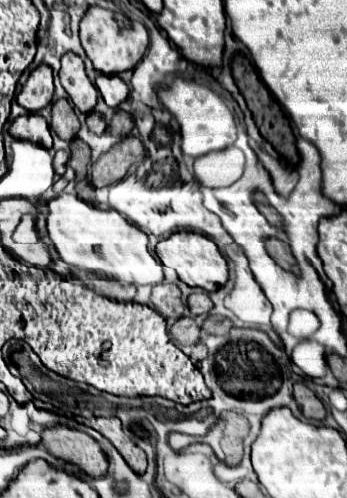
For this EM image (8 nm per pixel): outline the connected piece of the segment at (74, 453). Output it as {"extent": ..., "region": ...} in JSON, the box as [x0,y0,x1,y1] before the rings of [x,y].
{"extent":[42,426,108,478],"region":[[[66,426],[46,428],[42,434],[42,444],[56,456],[70,464],[76,464],[92,478],[100,478],[108,472],[108,460],[100,448],[100,444],[78,430],[70,430]]]}

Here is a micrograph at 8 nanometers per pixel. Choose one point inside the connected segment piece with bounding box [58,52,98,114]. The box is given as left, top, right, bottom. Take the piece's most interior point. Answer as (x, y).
(82, 92)

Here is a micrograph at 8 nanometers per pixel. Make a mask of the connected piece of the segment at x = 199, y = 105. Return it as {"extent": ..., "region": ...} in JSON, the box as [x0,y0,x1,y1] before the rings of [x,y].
{"extent":[158,80,236,158],"region":[[[174,80],[166,90],[158,90],[162,104],[174,114],[174,118],[180,124],[182,132],[182,152],[190,158],[204,156],[208,152],[224,150],[234,144],[236,140],[236,124],[232,118],[232,112],[224,104],[224,100],[212,92],[210,88],[196,84],[196,82],[186,82],[186,80]]]}

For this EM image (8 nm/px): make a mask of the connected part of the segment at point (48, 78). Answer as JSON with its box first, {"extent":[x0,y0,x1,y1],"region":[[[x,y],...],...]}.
{"extent":[16,64,54,112],"region":[[[40,64],[22,86],[16,102],[26,108],[28,112],[40,112],[52,102],[54,96],[54,76],[52,68],[46,64]]]}

